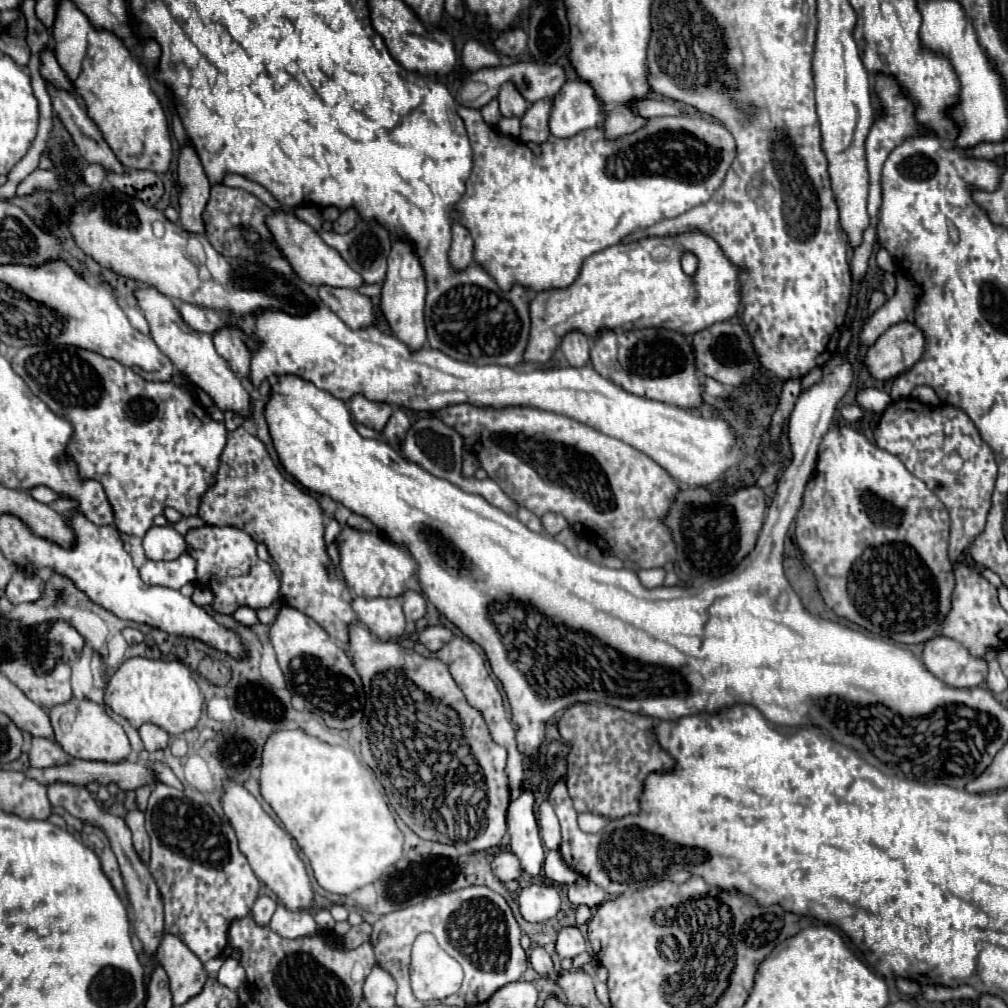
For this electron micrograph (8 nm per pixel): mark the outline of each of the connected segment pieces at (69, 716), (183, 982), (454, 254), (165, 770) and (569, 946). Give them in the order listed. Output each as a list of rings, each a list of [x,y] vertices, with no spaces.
[[[71,699],[69,703],[57,705],[47,711],[51,717],[51,725],[55,729],[57,743],[65,749],[65,753],[73,755],[75,759],[89,759],[89,761],[109,761],[117,763],[123,761],[129,751],[129,739],[119,723],[115,723],[101,705],[89,701],[89,699]]]
[[[171,933],[161,935],[161,943],[153,953],[153,961],[163,965],[169,975],[173,1005],[183,1005],[187,999],[201,993],[203,983],[207,981],[207,973],[203,963],[189,947]]]
[[[453,223],[453,239],[449,249],[449,263],[455,271],[463,271],[473,263],[473,239],[469,231],[457,223]]]
[[[154,761],[151,764],[151,769],[157,773],[157,780],[161,783],[173,786],[179,790],[184,790],[184,786],[174,775],[169,767],[164,766],[162,763]]]
[[[561,927],[557,931],[555,953],[559,955],[559,959],[573,959],[583,951],[587,951],[587,939],[579,931],[579,927]]]

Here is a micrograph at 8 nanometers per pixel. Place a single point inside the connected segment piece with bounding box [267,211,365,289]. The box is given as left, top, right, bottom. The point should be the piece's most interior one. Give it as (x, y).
(316, 263)

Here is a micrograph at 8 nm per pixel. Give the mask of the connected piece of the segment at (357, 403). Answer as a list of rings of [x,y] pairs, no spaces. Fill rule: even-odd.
[[[361,395],[349,399],[349,409],[351,409],[357,423],[361,423],[365,427],[371,427],[375,431],[383,431],[385,423],[389,421],[389,417],[393,413],[391,405],[375,403],[375,401],[369,401]]]

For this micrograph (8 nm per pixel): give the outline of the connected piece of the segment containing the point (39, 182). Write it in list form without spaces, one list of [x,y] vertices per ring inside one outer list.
[[[37,169],[33,171],[19,187],[17,187],[17,195],[29,195],[33,193],[35,189],[47,189],[47,191],[57,191],[61,189],[59,187],[59,179],[57,179],[57,173],[55,171],[43,171],[43,169]]]

